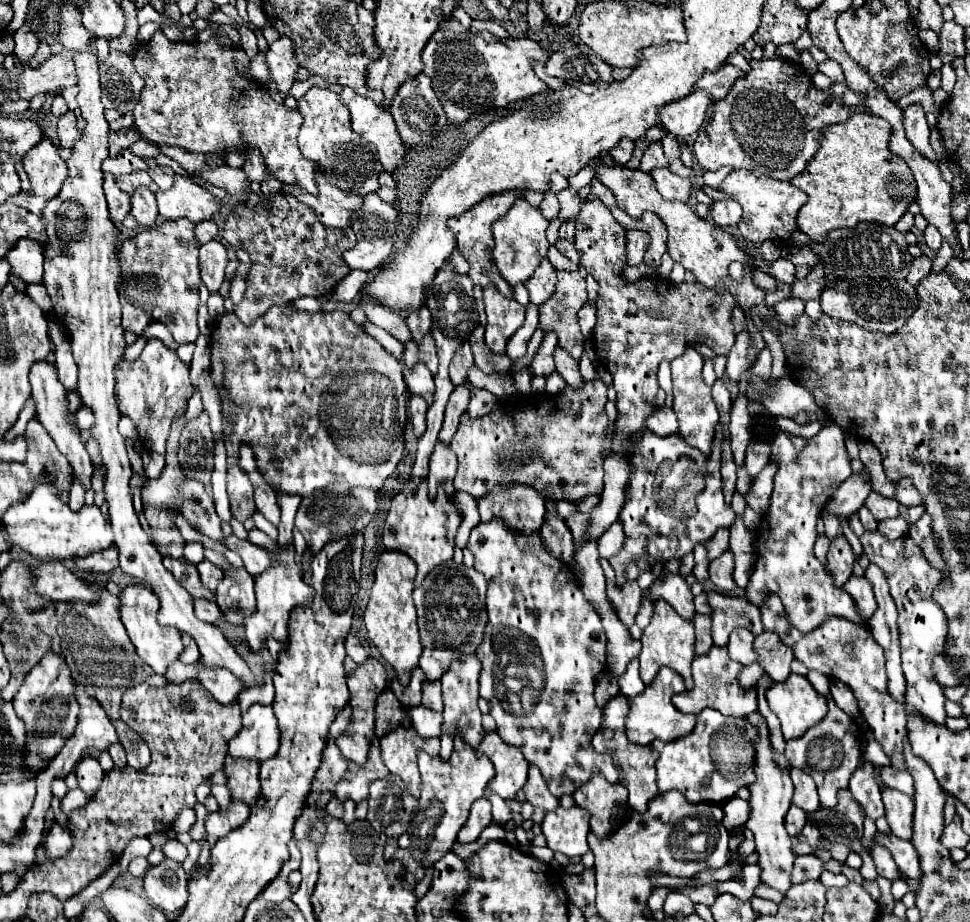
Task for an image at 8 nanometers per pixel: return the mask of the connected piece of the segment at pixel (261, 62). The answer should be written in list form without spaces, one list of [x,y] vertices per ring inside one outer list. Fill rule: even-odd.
[[[256,29],[254,33],[258,40],[259,52],[257,56],[251,60],[249,73],[252,79],[265,81],[266,78],[269,79],[269,71],[265,60],[268,43],[262,35],[261,29]]]

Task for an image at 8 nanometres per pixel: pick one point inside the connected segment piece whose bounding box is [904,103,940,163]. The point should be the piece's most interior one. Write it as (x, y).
(917, 131)

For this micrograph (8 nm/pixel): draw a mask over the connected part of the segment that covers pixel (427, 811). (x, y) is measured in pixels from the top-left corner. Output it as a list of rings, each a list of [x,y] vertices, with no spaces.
[[[456,737],[454,751],[448,761],[442,761],[442,757],[430,757],[426,751],[418,751],[418,767],[422,775],[422,793],[408,831],[404,833],[404,837],[408,837],[408,845],[402,845],[402,839],[398,845],[408,849],[418,863],[430,867],[452,849],[456,833],[468,819],[472,803],[484,795],[484,787],[494,777],[494,765],[486,755],[480,755]]]

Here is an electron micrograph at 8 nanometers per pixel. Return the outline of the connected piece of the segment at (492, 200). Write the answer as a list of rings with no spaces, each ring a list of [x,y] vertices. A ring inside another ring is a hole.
[[[516,191],[490,195],[490,197],[486,197],[486,201],[480,201],[478,205],[474,205],[474,209],[468,209],[464,215],[452,217],[452,219],[448,221],[448,227],[450,227],[450,231],[454,233],[456,243],[458,243],[458,251],[460,251],[462,257],[470,263],[470,271],[468,271],[470,281],[472,281],[474,285],[480,285],[480,287],[496,285],[496,287],[500,289],[500,293],[506,295],[506,297],[512,297],[512,287],[506,285],[506,281],[498,275],[498,267],[494,265],[494,259],[492,259],[492,247],[494,247],[492,223],[494,223],[498,217],[502,217],[502,215],[506,213],[506,209],[510,209],[510,205],[514,203],[516,197],[520,197],[520,193],[516,193]]]

